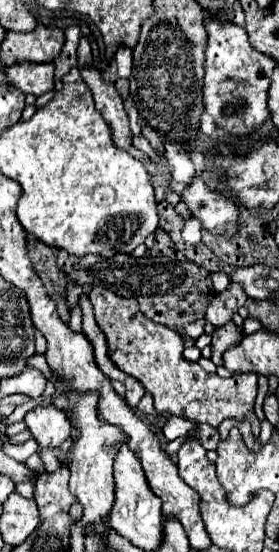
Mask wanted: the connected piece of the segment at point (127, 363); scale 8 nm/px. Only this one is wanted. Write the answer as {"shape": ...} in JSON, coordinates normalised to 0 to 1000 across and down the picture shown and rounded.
{"shape":[[[333,520],[319,545],[341,560],[341,582],[369,600],[398,654],[520,701],[556,723],[570,748],[620,748],[634,755],[692,759],[706,766],[749,766],[778,774],[799,759],[871,759],[900,748],[907,788],[928,792],[928,759],[907,748],[921,719],[921,679],[864,676],[828,687],[799,687],[778,676],[742,676],[713,658],[685,658],[656,647],[656,611],[627,596],[548,585],[527,571],[498,571],[491,542],[448,542],[376,520]]]}

